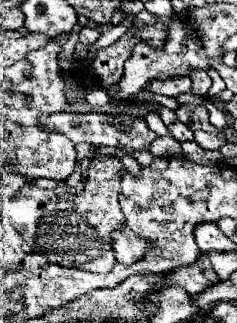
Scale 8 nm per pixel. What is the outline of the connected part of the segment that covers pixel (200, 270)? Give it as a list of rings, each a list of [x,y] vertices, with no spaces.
[[[200,253],[199,258],[191,266],[181,266],[175,268],[173,272],[169,272],[165,276],[165,282],[169,286],[181,286],[185,288],[191,296],[201,294],[203,290],[207,290],[209,286],[218,283],[220,280],[211,268],[209,260],[203,253]]]

